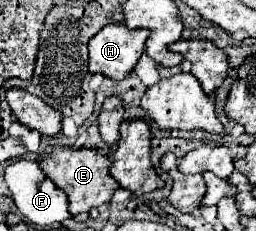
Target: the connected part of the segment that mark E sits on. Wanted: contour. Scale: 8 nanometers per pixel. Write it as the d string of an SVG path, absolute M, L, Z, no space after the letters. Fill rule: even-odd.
M55 147L47 159L39 159L43 173L67 193L69 213L89 213L93 207L109 203L113 193L119 189L119 183L111 177L111 161L105 155L99 155L95 149L73 149L73 147Z

